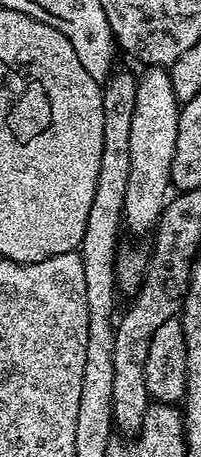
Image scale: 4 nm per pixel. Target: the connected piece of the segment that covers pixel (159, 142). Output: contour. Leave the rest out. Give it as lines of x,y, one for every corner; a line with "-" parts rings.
150,66
146,73
138,76
136,86
136,111
132,114
131,157
132,170
128,174
128,186
124,189
124,210
122,218
127,229
134,232
149,233
157,225
162,209
168,199
172,185
172,158
176,158
176,134
178,133
178,113
180,102
176,98
176,90
172,90
172,78
169,71
162,66

